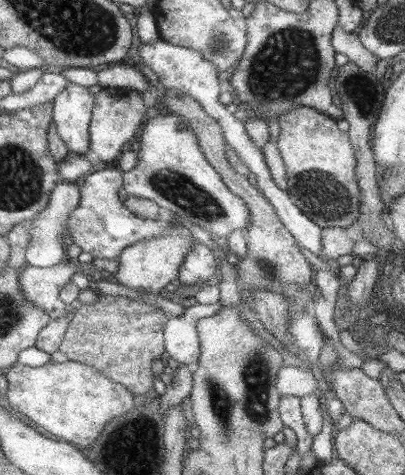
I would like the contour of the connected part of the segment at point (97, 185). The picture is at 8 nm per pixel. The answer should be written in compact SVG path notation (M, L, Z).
M103 169L87 175L82 186L81 202L67 219L66 234L83 252L89 252L93 257L117 261L127 246L149 240L168 228L165 215L155 220L142 219L127 210L119 196L122 186L121 169Z

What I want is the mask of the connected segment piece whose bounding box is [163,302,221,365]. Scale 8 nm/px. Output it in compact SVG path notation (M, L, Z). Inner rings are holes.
M219 302L210 305L195 303L185 307L180 316L170 318L163 328L165 358L170 357L178 364L195 363L200 353L197 321L220 308Z

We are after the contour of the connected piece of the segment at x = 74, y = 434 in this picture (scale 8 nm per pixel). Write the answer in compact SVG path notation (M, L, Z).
M69 359L60 363L49 361L37 368L17 362L7 369L7 381L6 398L15 413L26 416L31 426L43 429L47 435L63 439L79 448L91 446L109 422L129 412L139 400L123 386L123 383L115 382L114 379L99 372L94 366Z

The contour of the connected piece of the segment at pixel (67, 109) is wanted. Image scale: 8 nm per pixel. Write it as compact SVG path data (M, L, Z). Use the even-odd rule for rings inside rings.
M73 82L54 100L57 130L70 152L86 156L91 150L90 124L95 105L95 95L89 88Z

